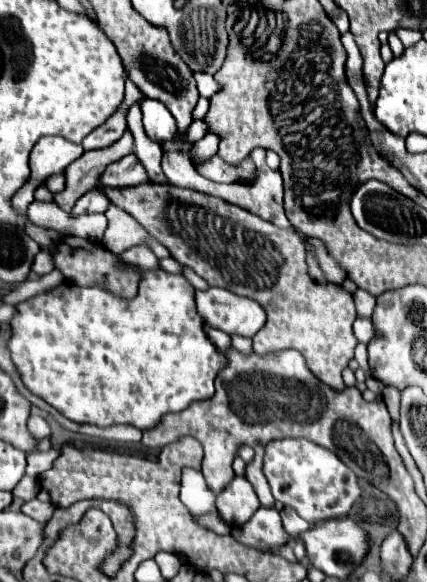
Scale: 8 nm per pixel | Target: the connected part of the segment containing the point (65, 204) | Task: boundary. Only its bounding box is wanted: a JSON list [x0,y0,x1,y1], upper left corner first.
[54,131,134,209]

